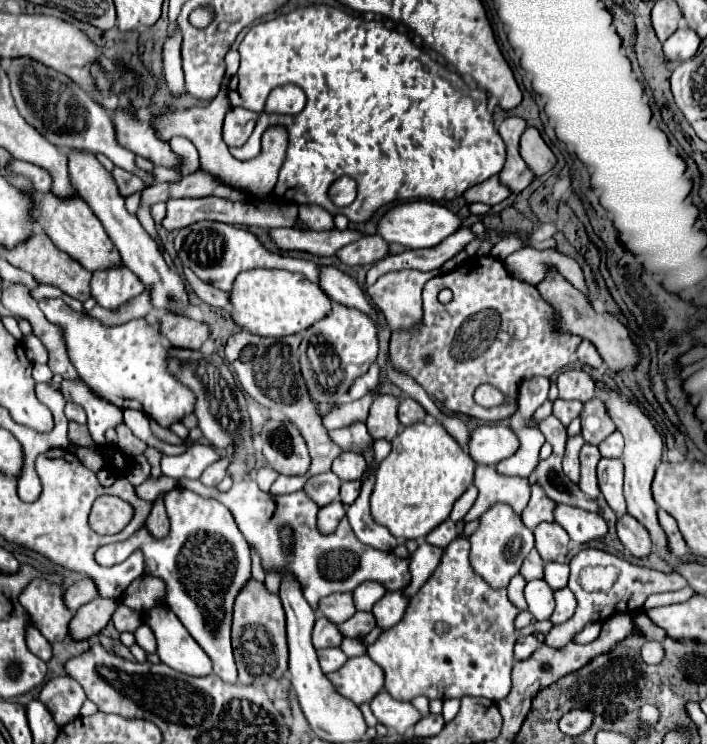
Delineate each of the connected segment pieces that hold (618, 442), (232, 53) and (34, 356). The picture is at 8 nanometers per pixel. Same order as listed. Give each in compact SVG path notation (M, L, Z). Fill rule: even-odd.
M614 431L610 437L606 437L600 445L598 445L602 457L610 457L610 459L620 459L622 451L624 451L624 439L620 431Z
M230 49L226 53L226 77L232 77L236 71L238 71L238 63L240 63L240 57L238 57L238 51L236 49Z
M34 335L24 337L24 349L32 363L48 363L48 353L46 353L44 345Z

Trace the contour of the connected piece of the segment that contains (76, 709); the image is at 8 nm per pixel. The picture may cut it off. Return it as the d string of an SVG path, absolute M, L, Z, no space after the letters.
M60 675L44 685L40 693L40 701L52 711L54 721L60 727L64 727L80 717L80 709L82 703L86 701L86 693L72 677Z

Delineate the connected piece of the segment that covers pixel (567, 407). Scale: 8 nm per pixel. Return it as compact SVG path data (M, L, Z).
M556 399L552 415L556 419L560 419L560 423L564 427L568 427L580 415L580 411L582 411L582 403L580 401L562 401L562 399Z

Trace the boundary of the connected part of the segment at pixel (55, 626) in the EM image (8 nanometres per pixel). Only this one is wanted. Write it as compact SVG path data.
M36 581L26 587L20 595L22 607L34 617L34 623L38 623L38 629L42 635L50 641L64 641L70 635L70 621L74 613L66 607L62 589L58 585Z

